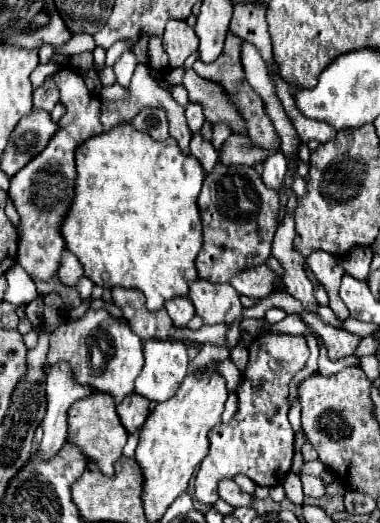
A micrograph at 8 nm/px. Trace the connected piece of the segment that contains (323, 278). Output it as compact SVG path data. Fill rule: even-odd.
M318 250L318 254L310 254L306 264L316 274L316 278L322 282L322 286L326 288L326 292L330 296L328 306L332 308L336 318L346 320L350 312L346 310L346 306L342 306L342 298L338 298L338 286L340 286L342 274L344 274L342 260L330 256L330 254L322 254L322 250Z

